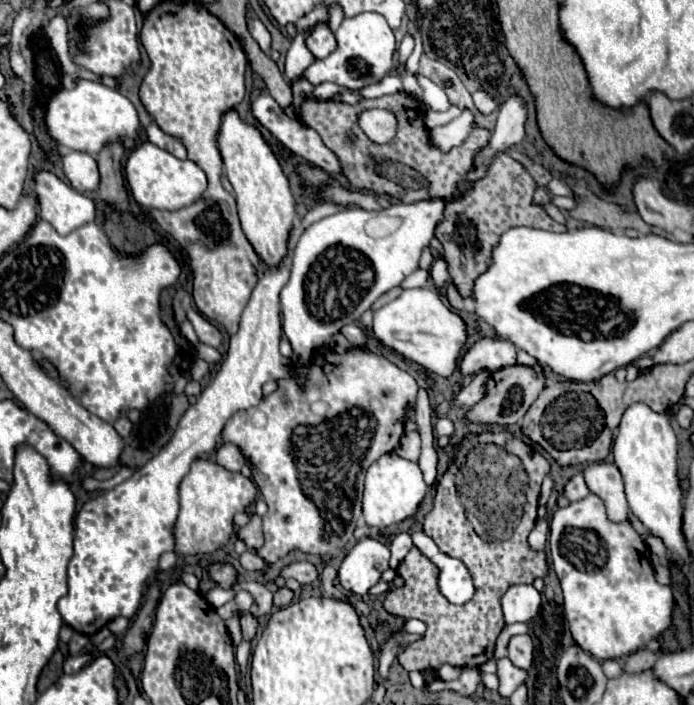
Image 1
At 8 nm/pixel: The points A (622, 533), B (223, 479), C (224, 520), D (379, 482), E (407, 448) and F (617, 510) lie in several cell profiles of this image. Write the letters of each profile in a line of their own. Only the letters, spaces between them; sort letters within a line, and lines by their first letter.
A
B C
D
E
F

